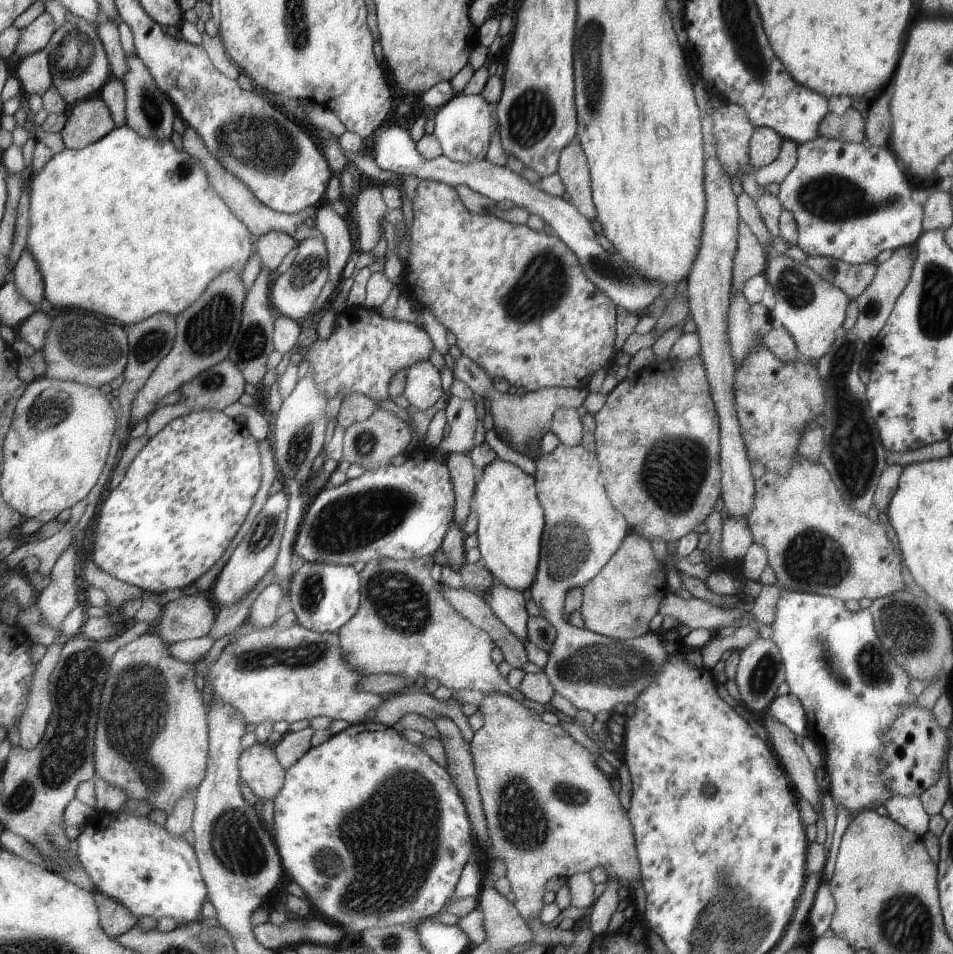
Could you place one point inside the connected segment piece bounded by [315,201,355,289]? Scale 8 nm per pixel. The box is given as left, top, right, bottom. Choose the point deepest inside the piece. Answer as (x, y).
(334, 228)

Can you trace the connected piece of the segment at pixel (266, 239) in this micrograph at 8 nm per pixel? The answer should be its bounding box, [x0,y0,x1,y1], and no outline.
[256,230,298,270]

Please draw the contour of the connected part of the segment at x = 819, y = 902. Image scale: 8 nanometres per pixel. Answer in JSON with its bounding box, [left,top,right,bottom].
[808,880,837,937]

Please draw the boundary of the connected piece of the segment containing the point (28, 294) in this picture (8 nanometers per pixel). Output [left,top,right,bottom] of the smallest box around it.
[14,252,47,306]

